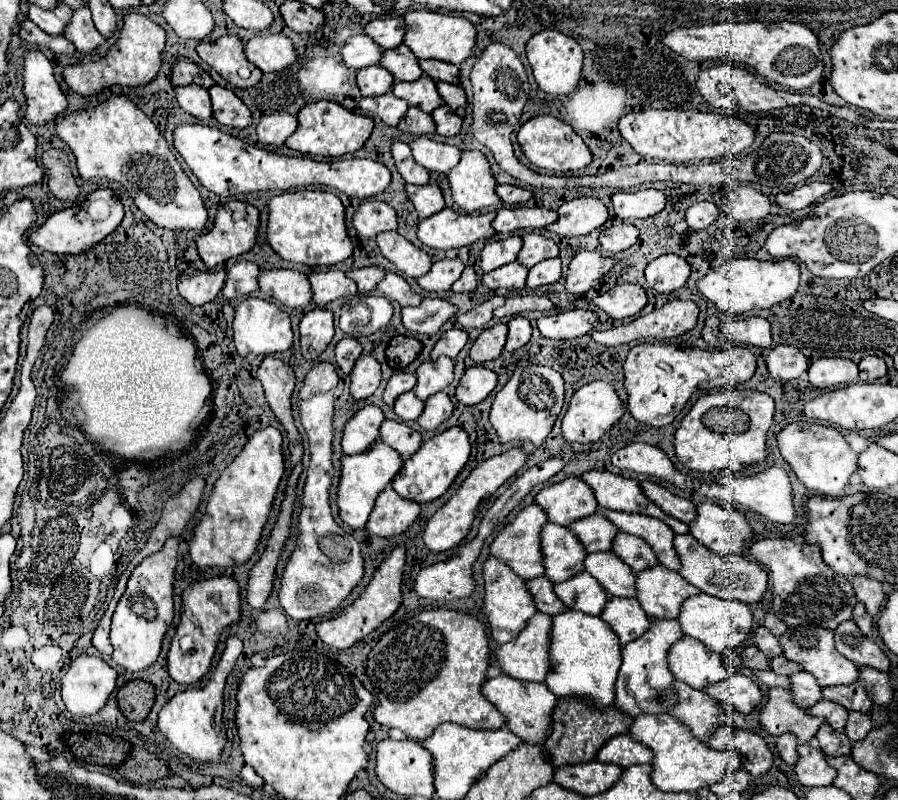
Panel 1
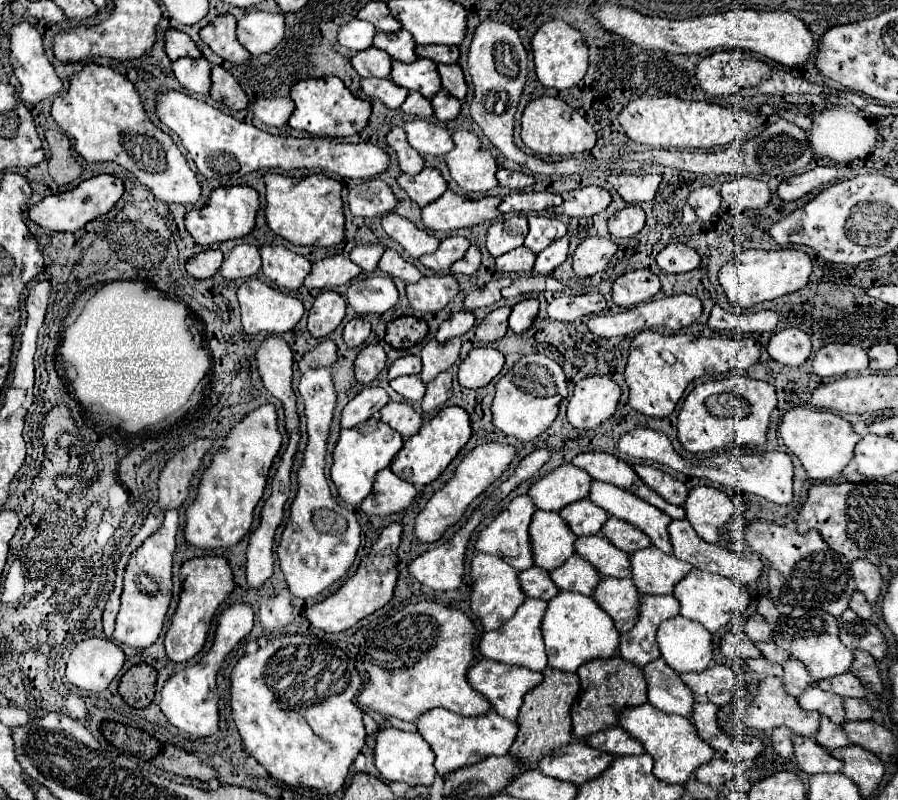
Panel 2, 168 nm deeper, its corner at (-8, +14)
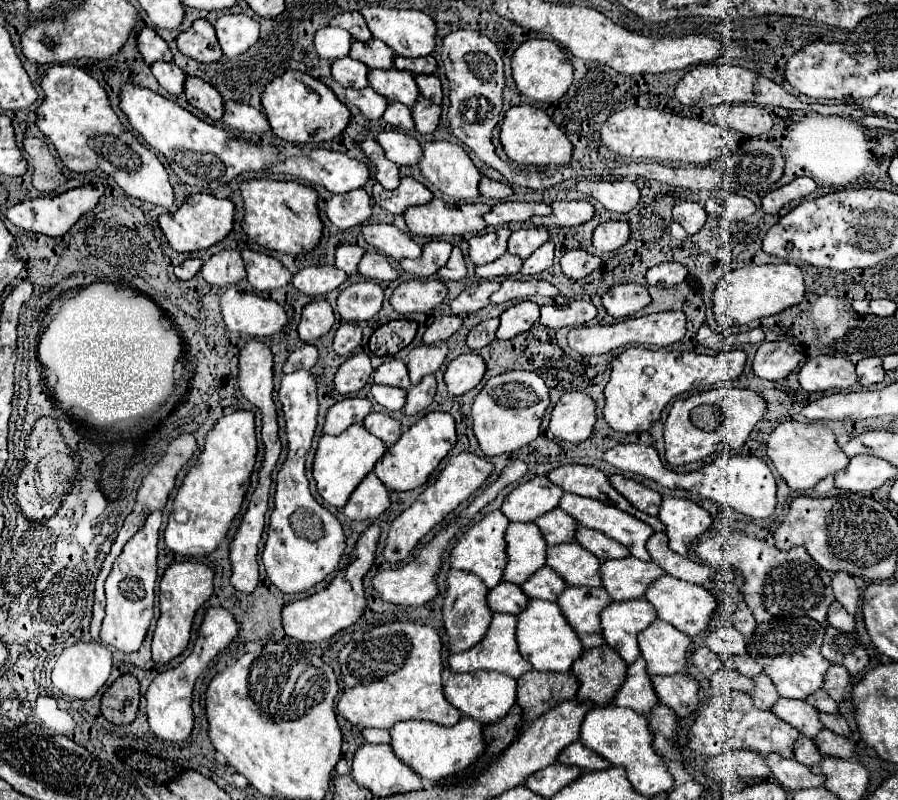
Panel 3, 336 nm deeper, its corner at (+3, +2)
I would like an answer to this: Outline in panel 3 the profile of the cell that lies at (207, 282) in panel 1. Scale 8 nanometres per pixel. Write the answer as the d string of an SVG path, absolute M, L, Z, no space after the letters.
M186 259L174 267L174 275L178 279L192 279L200 271L200 267L202 267L200 259Z

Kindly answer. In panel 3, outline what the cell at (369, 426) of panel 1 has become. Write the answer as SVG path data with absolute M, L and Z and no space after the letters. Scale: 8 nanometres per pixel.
M342 399L328 409L322 431L326 435L340 435L346 427L362 423L370 411L372 403L368 399Z

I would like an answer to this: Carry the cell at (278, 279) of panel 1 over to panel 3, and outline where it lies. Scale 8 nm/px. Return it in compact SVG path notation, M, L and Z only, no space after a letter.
M244 249L242 259L246 265L248 281L258 291L272 291L278 287L286 287L292 281L292 273L278 259L266 253Z

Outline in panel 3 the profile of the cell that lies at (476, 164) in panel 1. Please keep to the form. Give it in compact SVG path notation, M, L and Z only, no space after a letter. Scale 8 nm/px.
M428 141L428 143L422 143L420 171L436 189L440 189L448 197L454 197L458 201L478 197L478 181L482 179L482 175L476 169L476 165L472 163L472 159L468 157L468 153L456 143L450 143L450 141Z

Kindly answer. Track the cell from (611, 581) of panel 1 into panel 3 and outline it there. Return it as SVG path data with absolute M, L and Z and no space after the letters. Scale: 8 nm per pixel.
M576 541L548 547L546 565L572 587L600 585L600 561L588 549L582 549L582 545Z

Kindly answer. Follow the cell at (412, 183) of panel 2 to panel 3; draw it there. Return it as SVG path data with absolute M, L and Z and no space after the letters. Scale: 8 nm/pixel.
M402 177L398 189L394 191L388 191L382 185L374 183L372 195L374 195L374 201L392 215L400 215L404 213L406 207L424 205L426 201L432 199L432 193L412 177Z

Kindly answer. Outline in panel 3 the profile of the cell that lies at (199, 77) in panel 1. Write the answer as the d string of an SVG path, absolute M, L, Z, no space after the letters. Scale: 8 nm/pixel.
M150 27L140 29L136 35L136 41L138 41L138 51L146 61L146 65L152 65L154 61L172 61L172 53L166 41L160 35L156 35L154 29Z

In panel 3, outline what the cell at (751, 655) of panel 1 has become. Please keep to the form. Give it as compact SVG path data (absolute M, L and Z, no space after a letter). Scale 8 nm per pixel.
M698 647L694 653L692 653L692 663L698 671L702 673L712 673L712 671L718 671L722 669L722 661L716 653L708 651L706 647Z

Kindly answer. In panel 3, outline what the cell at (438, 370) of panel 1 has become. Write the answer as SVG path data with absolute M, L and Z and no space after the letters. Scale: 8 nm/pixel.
M438 341L434 345L418 345L408 353L408 373L412 385L416 385L424 375L436 373L448 355L448 345Z

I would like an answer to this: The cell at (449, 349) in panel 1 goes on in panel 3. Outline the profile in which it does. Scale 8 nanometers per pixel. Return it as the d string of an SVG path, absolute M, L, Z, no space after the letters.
M458 315L448 317L436 317L434 323L424 333L424 343L432 345L436 341L446 341L450 335L454 335L462 325L462 319Z

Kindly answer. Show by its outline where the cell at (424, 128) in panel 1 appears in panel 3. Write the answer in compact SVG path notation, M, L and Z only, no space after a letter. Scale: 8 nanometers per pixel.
M388 103L386 111L384 111L384 121L402 131L414 129L414 119L410 117L410 109L402 103Z

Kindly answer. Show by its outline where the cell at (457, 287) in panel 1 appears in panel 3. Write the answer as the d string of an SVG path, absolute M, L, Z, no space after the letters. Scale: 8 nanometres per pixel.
M454 247L452 249L452 255L450 255L448 263L444 267L440 267L436 275L442 281L460 281L460 279L466 277L466 263L464 263L464 257L462 257L460 247Z

